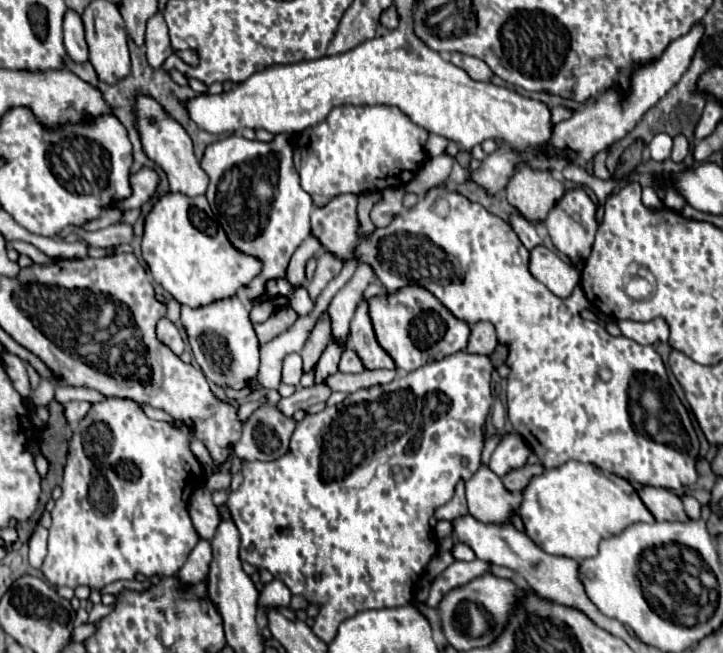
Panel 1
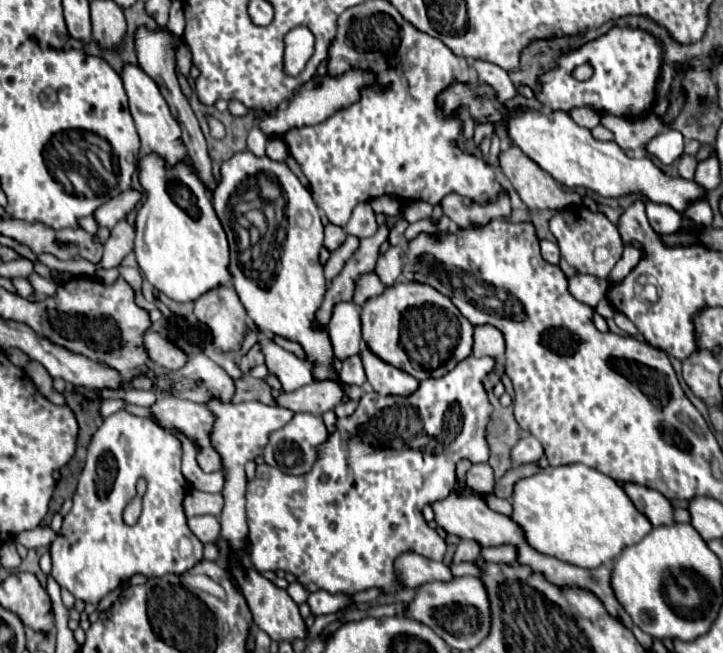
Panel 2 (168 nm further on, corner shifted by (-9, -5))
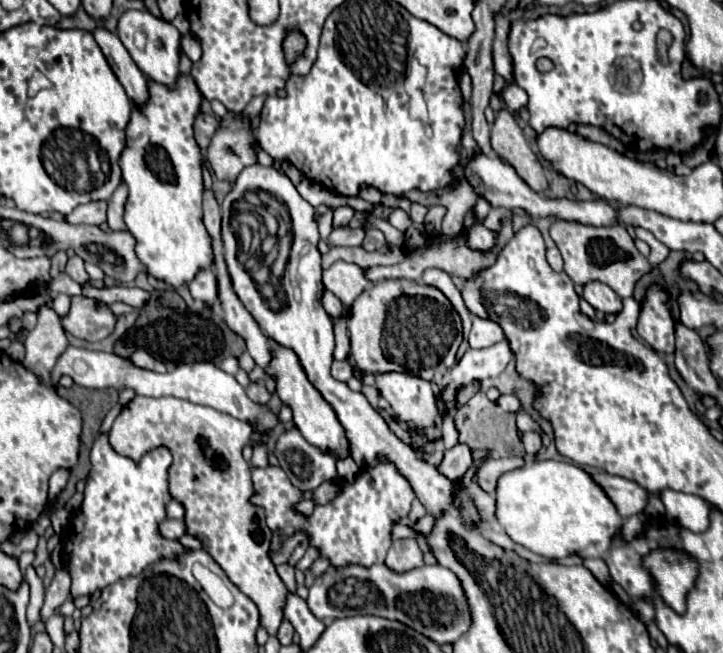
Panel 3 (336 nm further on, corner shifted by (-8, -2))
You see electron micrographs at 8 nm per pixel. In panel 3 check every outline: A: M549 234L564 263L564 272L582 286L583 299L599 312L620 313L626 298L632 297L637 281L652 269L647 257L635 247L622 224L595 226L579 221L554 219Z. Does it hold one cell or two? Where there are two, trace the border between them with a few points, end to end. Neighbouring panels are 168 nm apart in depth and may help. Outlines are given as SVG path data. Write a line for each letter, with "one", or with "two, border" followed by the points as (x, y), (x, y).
A: two, border (582, 286), (587, 281), (595, 279), (603, 281), (623, 300)

